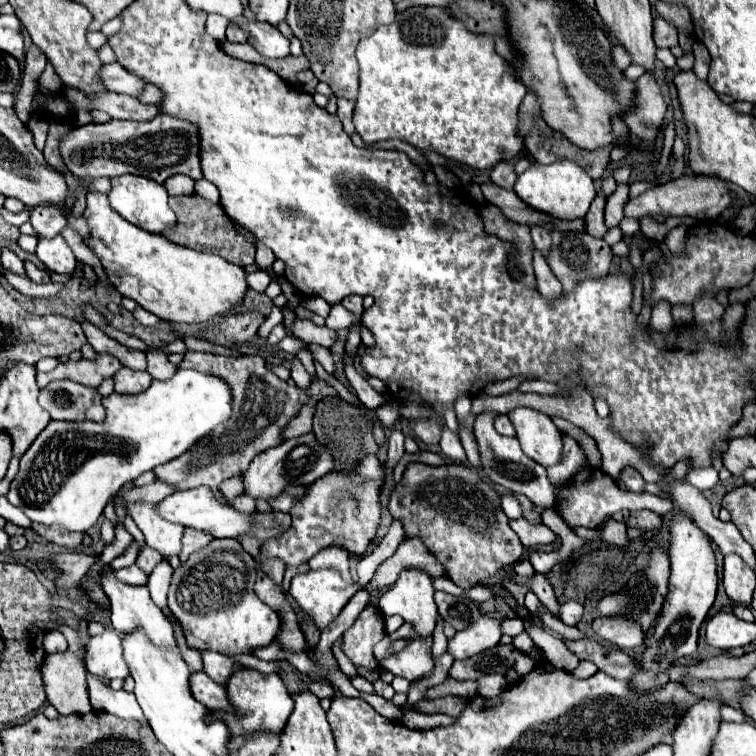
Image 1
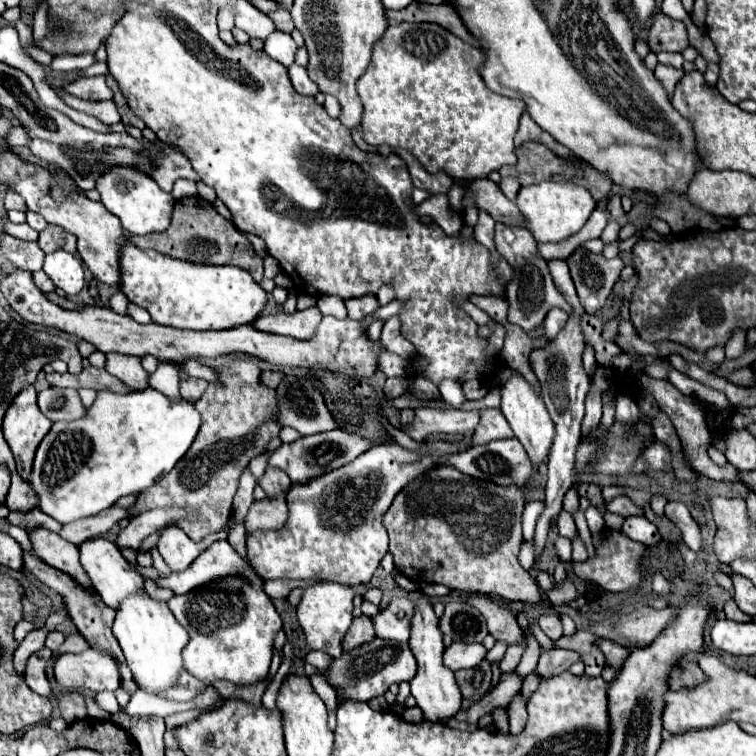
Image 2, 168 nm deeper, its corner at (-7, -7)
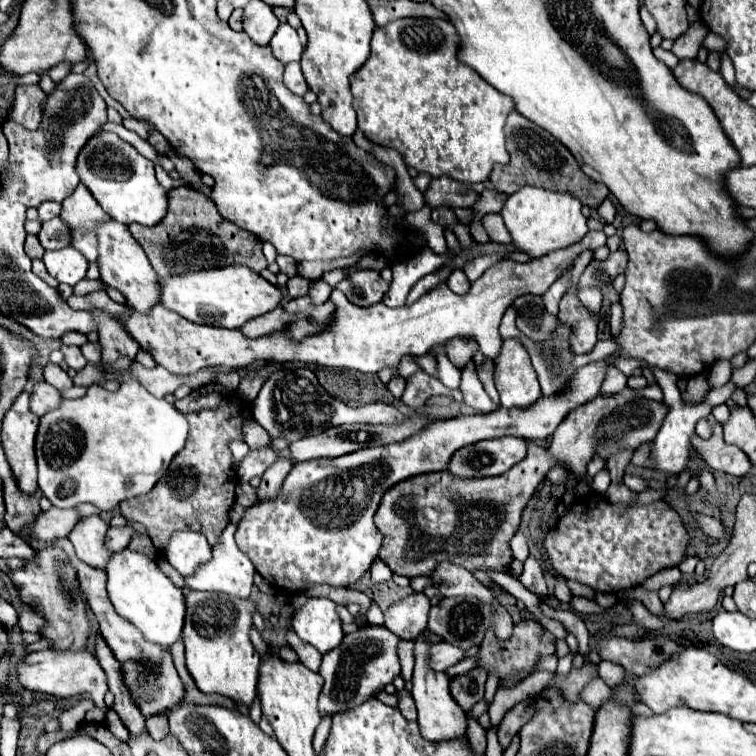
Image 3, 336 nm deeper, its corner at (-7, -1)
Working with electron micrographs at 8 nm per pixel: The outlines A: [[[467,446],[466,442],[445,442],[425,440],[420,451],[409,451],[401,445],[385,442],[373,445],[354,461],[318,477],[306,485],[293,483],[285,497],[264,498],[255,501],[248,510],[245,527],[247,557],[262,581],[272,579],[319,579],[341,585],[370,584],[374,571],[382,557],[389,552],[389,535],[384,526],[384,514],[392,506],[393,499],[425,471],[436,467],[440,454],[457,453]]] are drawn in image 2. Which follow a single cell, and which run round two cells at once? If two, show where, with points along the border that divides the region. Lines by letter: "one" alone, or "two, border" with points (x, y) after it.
A: two, border (284, 497), (288, 511), (287, 519), (282, 527), (277, 530), (255, 530), (247, 536)

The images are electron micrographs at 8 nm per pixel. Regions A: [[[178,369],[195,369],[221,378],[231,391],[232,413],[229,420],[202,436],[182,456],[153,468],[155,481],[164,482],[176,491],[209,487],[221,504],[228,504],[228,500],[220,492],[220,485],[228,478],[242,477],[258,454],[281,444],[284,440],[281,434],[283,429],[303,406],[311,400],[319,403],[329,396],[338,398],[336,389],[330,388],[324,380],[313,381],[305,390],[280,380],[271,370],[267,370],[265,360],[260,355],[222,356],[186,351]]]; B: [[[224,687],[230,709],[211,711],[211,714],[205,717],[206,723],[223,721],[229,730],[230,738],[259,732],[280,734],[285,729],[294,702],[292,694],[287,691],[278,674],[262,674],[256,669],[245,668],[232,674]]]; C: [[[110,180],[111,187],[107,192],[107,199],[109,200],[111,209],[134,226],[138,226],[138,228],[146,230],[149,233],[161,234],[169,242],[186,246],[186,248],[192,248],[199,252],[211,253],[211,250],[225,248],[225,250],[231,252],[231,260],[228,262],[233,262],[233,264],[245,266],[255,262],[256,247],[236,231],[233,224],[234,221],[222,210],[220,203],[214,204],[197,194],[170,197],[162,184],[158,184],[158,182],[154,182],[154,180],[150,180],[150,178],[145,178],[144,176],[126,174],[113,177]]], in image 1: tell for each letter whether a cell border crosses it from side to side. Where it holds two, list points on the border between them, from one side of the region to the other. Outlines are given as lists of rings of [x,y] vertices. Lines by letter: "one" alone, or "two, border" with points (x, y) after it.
A: one
B: one
C: two, border (169, 196), (167, 199), (168, 206), (176, 216), (176, 222), (160, 233)

